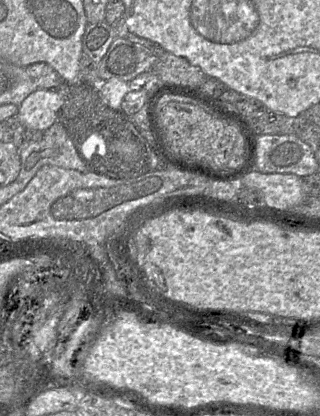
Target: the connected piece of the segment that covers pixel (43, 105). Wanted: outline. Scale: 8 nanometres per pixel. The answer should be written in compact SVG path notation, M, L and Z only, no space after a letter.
M37 89L18 106L18 118L25 129L45 131L58 119L62 94L55 89Z

